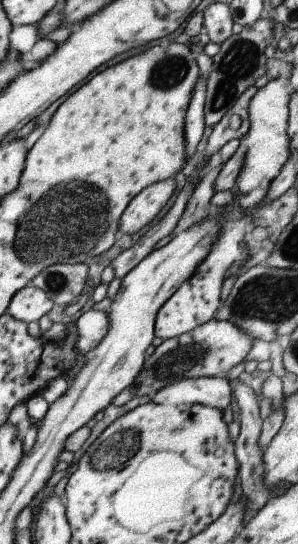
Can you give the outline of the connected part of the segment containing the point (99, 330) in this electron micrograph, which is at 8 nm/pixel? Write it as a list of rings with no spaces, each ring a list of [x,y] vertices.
[[[90,309],[82,313],[75,321],[75,349],[84,356],[87,351],[95,349],[103,335],[107,333],[109,319],[107,314]]]

